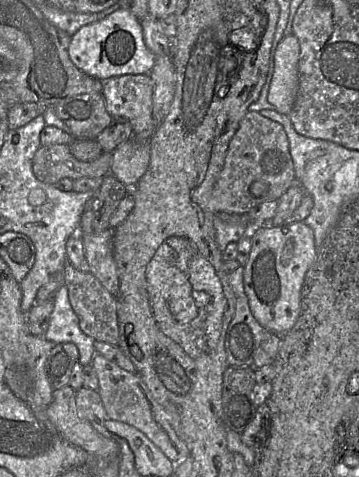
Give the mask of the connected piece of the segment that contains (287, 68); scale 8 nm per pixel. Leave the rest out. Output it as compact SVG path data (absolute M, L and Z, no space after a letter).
M293 34L284 36L275 50L267 101L281 114L288 115L295 103L299 84L299 55L299 41Z

